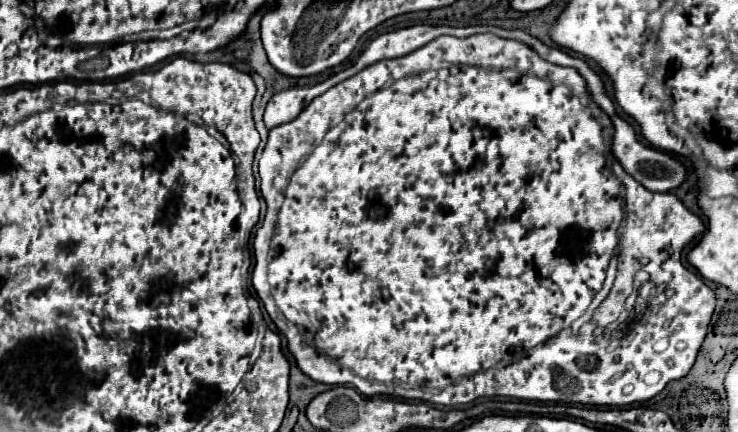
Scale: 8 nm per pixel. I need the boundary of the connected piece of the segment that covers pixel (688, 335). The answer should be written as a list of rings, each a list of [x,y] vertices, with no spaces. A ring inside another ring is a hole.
[[[493,33],[471,35],[465,39],[437,37],[425,47],[421,47],[419,51],[413,51],[411,55],[405,55],[399,59],[377,61],[365,67],[361,73],[349,77],[347,81],[341,81],[339,85],[331,87],[323,95],[315,97],[313,103],[307,105],[297,115],[297,119],[285,125],[273,127],[269,131],[267,145],[259,159],[261,195],[267,201],[267,215],[265,215],[263,225],[257,229],[253,243],[255,267],[251,281],[269,317],[277,325],[277,329],[287,337],[287,349],[295,357],[297,367],[317,383],[349,385],[349,387],[355,387],[365,397],[387,395],[387,397],[427,401],[427,403],[445,405],[445,407],[467,405],[479,397],[513,397],[513,399],[543,401],[543,403],[573,403],[573,405],[581,403],[581,405],[625,407],[633,403],[643,403],[655,397],[657,393],[661,393],[669,381],[685,377],[695,363],[695,357],[707,335],[711,315],[715,311],[715,291],[707,287],[699,275],[691,273],[691,269],[683,267],[681,263],[681,251],[697,235],[705,231],[705,225],[673,193],[653,193],[645,189],[641,183],[637,183],[625,169],[617,165],[615,157],[611,157],[613,129],[613,123],[608,115],[599,108],[599,105],[593,103],[587,91],[587,83],[579,75],[577,69],[553,65],[541,59],[529,45],[515,39],[501,39]],[[607,157],[617,175],[613,174],[611,167],[607,165]],[[285,185],[287,185],[285,201],[279,209],[277,187],[285,187]],[[624,218],[627,219],[627,223],[621,233],[621,253],[619,253],[621,263],[619,263],[616,281],[609,297],[601,303],[601,307],[593,315],[593,319],[599,319],[603,327],[596,323],[595,325],[587,323],[579,329],[579,333],[571,333],[571,329],[567,327],[588,310],[593,295],[605,283],[609,261],[617,257],[619,230],[623,226]],[[640,269],[649,273],[649,281],[643,283],[643,287],[642,285],[639,287],[639,295],[635,295],[635,303],[631,303],[631,307],[623,311],[626,299],[635,292],[634,277]],[[663,283],[669,283],[671,291],[659,291]],[[611,321],[615,323],[607,327],[607,323]],[[615,339],[619,339],[619,347],[611,347]]]

